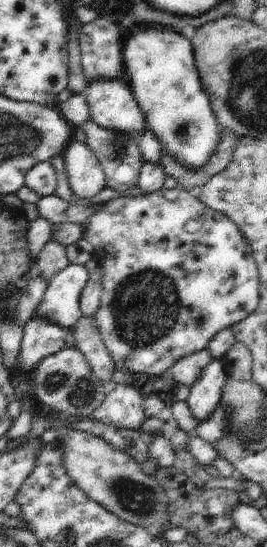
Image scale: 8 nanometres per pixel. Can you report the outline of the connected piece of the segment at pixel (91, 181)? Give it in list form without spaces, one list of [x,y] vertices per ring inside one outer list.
[[[70,141],[62,151],[62,157],[74,197],[80,201],[92,201],[106,187],[104,169],[92,149],[86,143]]]

